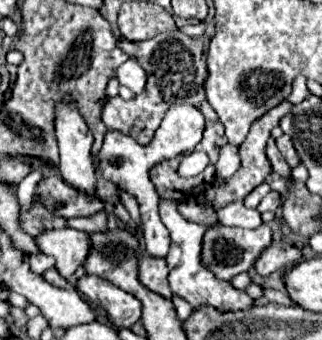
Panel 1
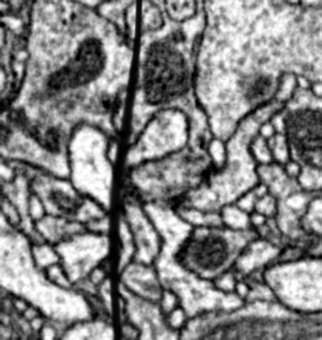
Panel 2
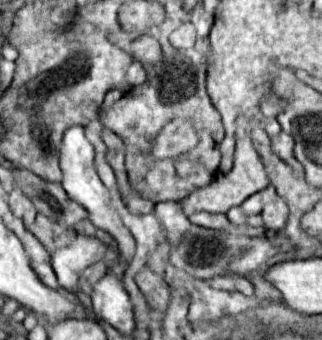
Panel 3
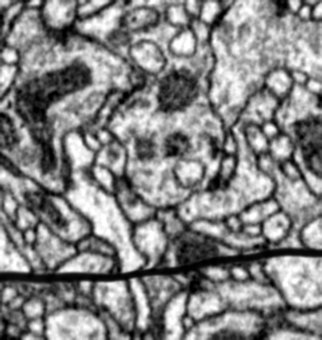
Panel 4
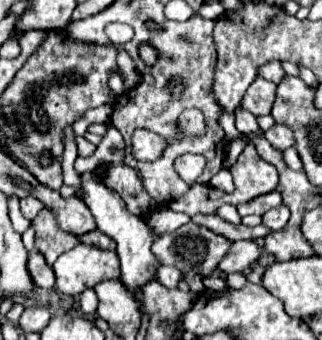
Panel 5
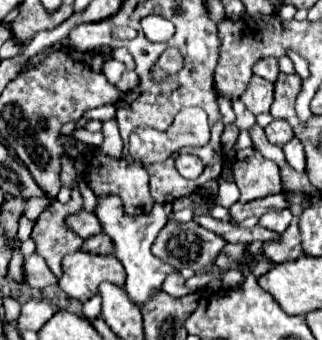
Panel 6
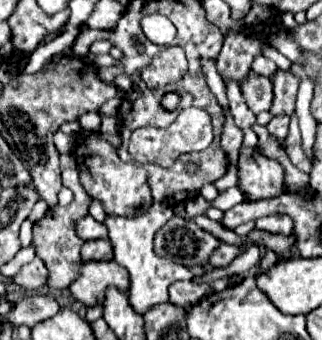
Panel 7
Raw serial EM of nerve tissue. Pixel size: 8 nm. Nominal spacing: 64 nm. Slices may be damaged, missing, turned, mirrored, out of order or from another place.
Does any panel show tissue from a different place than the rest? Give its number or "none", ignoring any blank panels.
none

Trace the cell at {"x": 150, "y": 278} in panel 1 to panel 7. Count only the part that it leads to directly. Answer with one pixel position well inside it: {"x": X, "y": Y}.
{"x": 166, "y": 325}

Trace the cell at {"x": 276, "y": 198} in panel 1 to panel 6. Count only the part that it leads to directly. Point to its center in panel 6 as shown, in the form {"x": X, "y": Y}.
{"x": 277, "y": 220}

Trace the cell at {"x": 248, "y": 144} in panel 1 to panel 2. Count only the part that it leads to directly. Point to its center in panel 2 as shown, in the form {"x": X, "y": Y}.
{"x": 227, "y": 188}

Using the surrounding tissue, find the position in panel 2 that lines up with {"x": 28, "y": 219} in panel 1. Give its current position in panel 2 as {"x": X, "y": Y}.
{"x": 36, "y": 219}

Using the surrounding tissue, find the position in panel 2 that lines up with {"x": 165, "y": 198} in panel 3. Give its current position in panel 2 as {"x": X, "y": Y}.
{"x": 152, "y": 198}

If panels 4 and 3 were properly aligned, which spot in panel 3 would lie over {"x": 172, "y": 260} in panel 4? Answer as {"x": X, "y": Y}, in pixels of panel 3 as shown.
{"x": 172, "y": 251}

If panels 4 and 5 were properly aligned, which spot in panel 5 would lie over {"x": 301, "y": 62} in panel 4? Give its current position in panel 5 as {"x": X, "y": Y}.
{"x": 301, "y": 58}

